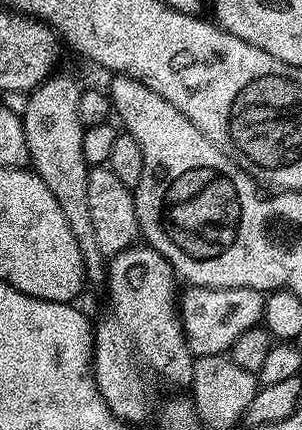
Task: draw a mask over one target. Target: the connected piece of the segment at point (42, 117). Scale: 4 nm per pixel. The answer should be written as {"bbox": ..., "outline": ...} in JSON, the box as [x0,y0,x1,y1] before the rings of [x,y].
{"bbox":[22,74,108,285],"outline":[[[60,74],[49,75],[28,95],[28,104],[22,114],[26,149],[31,170],[35,171],[38,177],[42,177],[50,193],[54,193],[62,209],[62,217],[66,217],[66,225],[70,225],[74,241],[78,241],[85,276],[91,282],[93,279],[94,282],[104,285],[108,282],[108,259],[102,253],[102,249],[98,249],[94,220],[90,218],[90,197],[86,197],[90,165],[82,153],[85,125],[78,111],[82,84],[72,75]]]}

